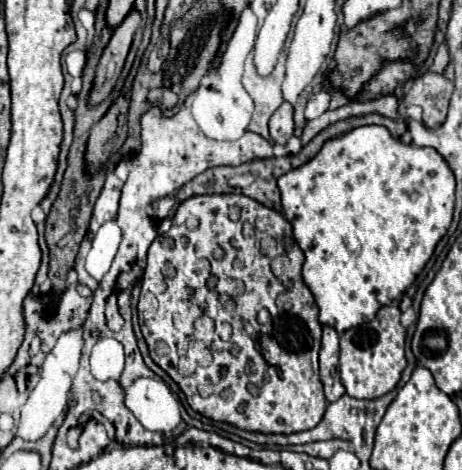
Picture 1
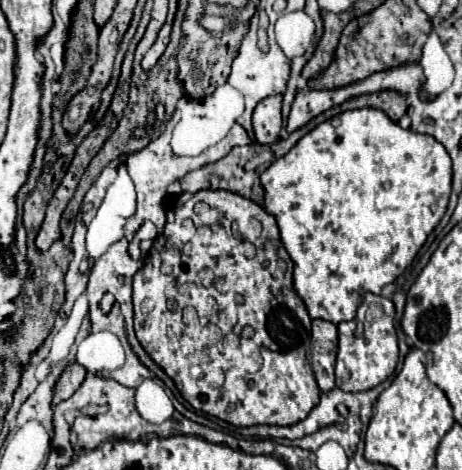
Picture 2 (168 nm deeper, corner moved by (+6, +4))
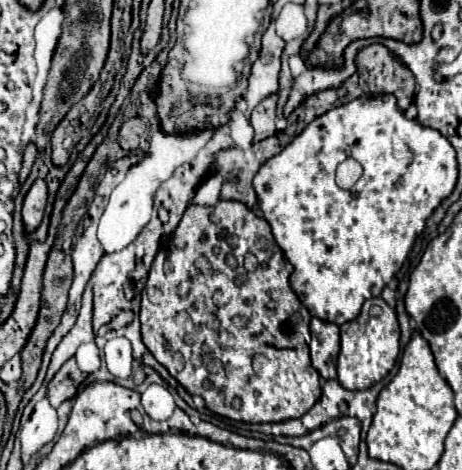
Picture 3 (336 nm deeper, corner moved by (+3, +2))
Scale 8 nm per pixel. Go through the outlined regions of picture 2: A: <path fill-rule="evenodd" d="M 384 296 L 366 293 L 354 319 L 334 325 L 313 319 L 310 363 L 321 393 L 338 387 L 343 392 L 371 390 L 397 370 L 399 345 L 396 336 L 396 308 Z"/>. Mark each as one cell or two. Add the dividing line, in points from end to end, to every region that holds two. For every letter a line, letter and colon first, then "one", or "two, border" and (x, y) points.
A: two, border (337, 325), (338, 347), (334, 363), (334, 382), (336, 386)

